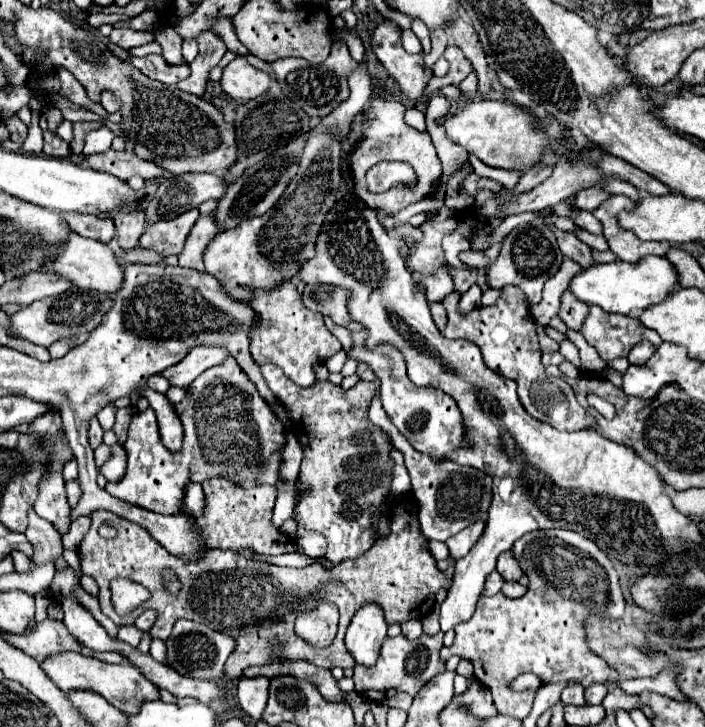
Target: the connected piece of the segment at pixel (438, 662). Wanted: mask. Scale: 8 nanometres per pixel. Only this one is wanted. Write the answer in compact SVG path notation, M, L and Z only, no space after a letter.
M443 632L433 634L433 636L421 634L415 640L409 640L403 634L395 636L395 638L385 638L379 660L373 666L355 666L355 676L353 676L355 690L361 696L365 696L369 700L377 700L377 702L381 702L385 698L381 694L385 694L391 688L403 690L403 692L415 696L433 676L437 676L439 672L445 670L445 662L439 656L441 648L443 648Z

